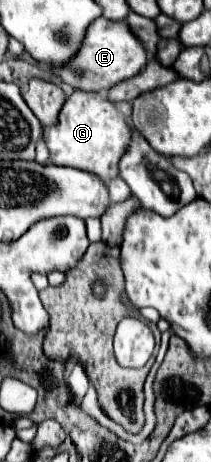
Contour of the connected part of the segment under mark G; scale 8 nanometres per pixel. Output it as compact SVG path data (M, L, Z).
M73 91L59 113L59 123L45 129L43 139L51 151L51 161L55 161L55 165L75 167L97 175L101 181L109 181L119 175L119 159L127 151L131 135L131 103L111 103L99 93Z

